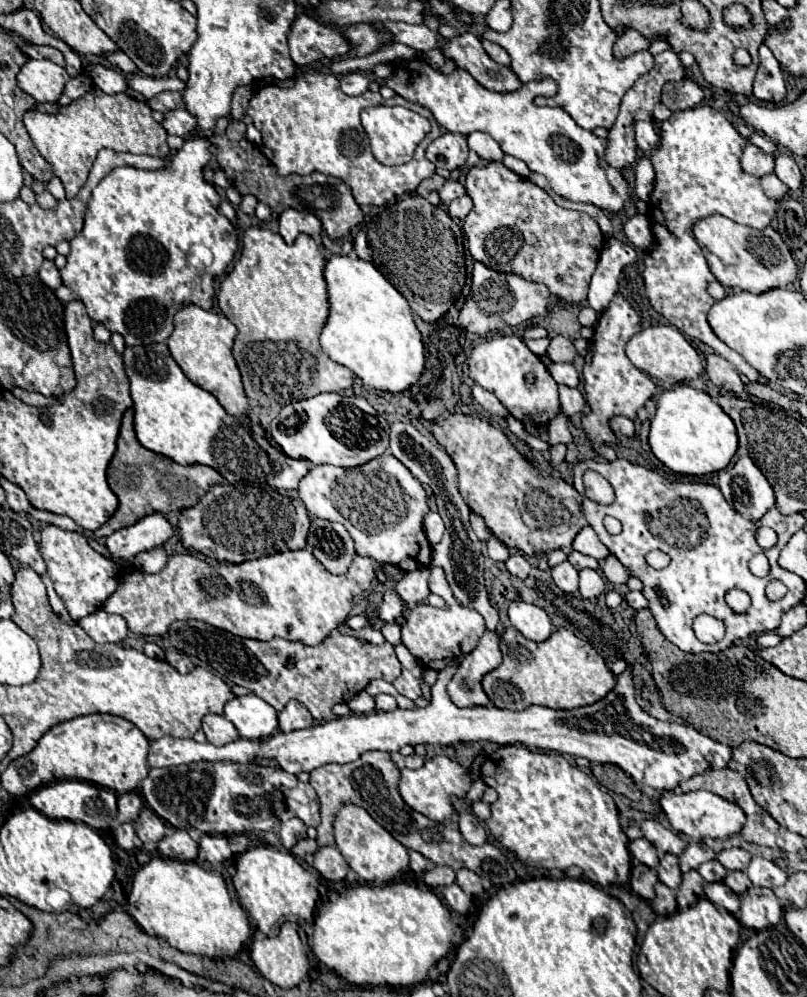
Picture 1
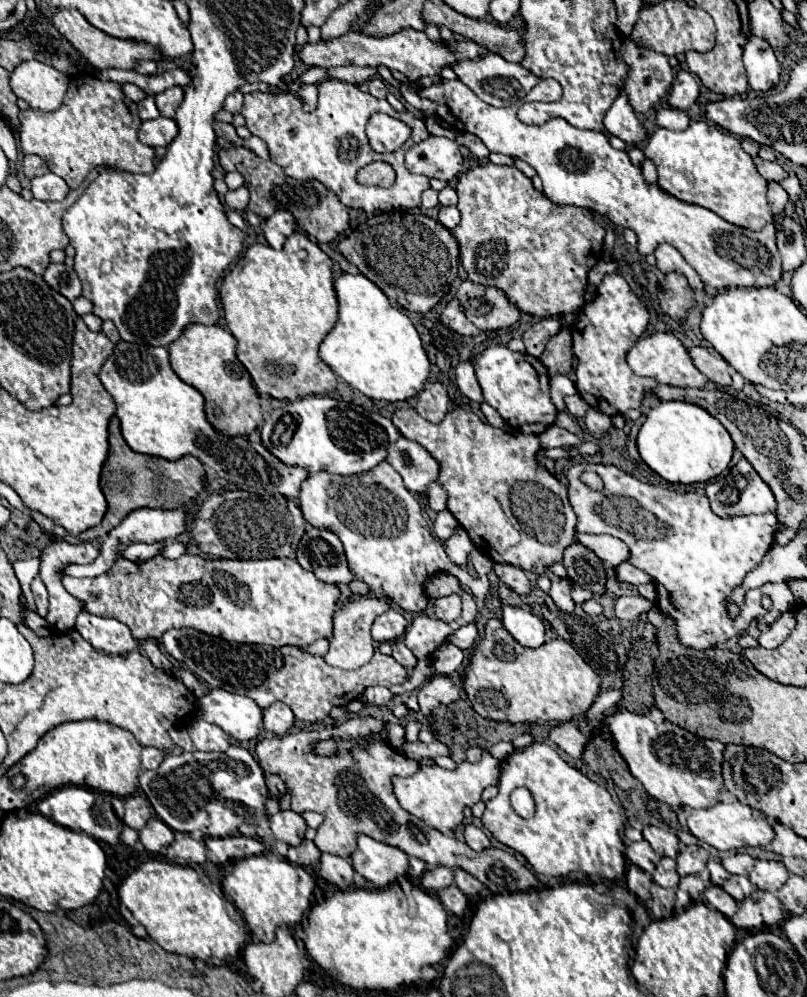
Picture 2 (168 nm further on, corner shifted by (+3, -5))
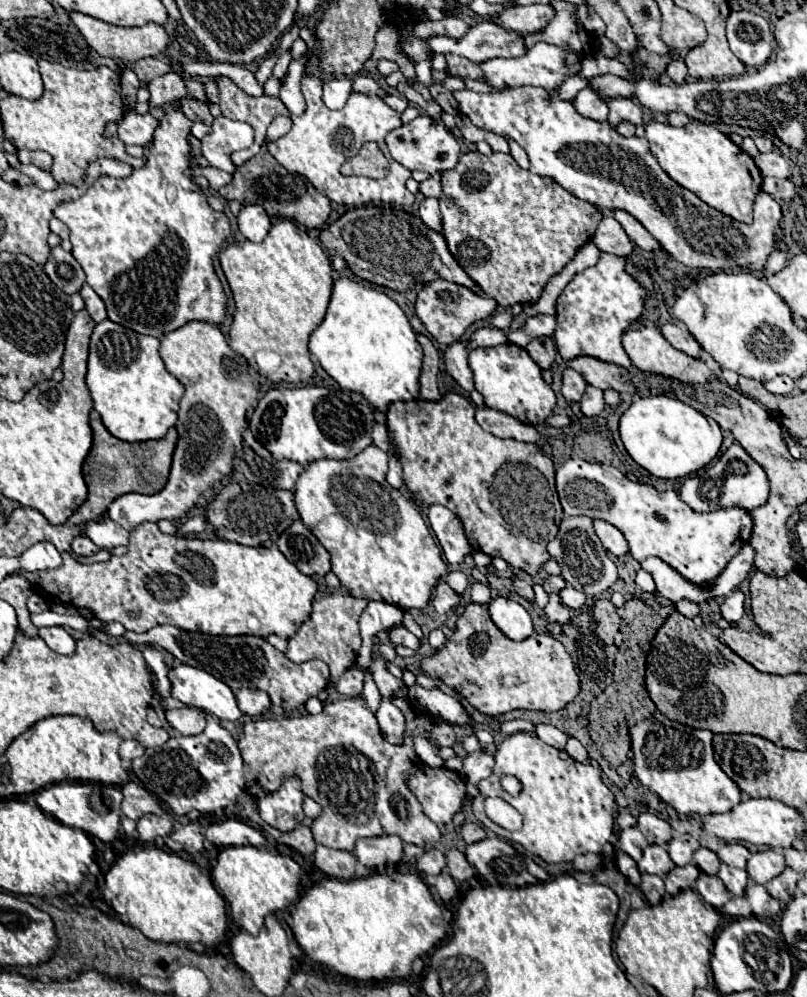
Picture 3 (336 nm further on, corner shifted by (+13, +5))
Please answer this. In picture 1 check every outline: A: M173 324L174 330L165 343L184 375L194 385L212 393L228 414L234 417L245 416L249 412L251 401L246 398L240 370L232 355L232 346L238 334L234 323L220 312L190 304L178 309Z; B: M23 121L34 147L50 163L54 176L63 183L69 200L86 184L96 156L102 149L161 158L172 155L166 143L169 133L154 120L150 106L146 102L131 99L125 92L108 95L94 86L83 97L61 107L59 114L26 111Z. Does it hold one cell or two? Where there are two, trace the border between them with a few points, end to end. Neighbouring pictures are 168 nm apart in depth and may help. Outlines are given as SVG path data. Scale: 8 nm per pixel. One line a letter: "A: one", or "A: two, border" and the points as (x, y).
A: one
B: one

